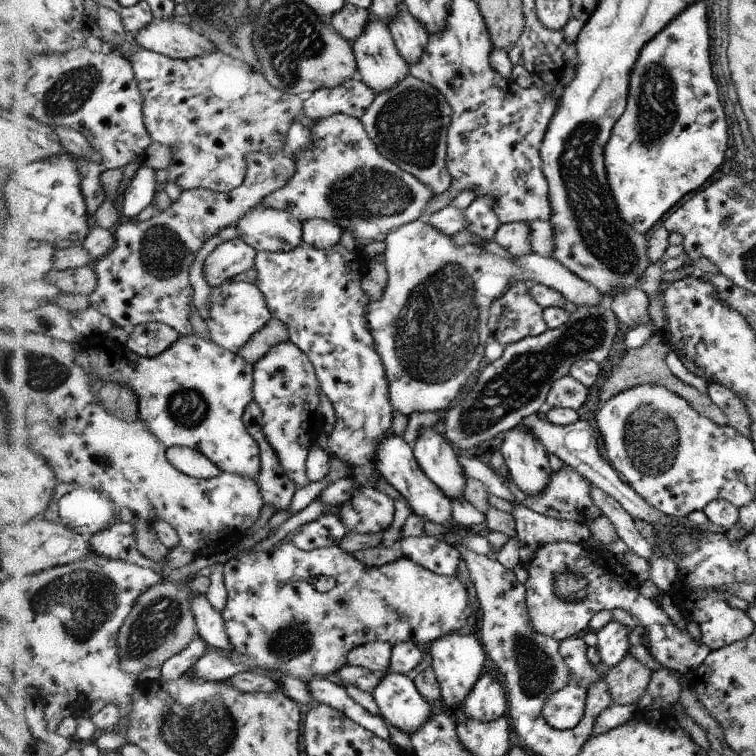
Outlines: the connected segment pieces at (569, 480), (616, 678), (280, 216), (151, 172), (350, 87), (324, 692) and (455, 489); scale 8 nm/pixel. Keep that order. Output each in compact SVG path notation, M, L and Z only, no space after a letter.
M568 466L562 468L562 470L558 470L558 472L554 472L548 487L541 495L525 494L522 490L518 489L518 486L511 480L509 475L507 481L505 481L505 478L502 478L502 480L519 504L548 517L588 526L602 514L597 506L593 504L593 500L590 497L593 486L580 473L575 472Z
M628 652L625 659L610 669L603 679L609 686L613 705L630 705L645 695L652 683L653 672Z
M262 203L246 213L236 227L242 231L241 238L258 252L289 252L303 240L303 226L300 220L286 210L263 207Z
M142 165L139 174L124 192L123 214L126 220L136 221L150 204L155 204L157 172L154 168Z
M353 77L341 86L314 91L303 104L302 114L314 121L334 114L360 119L375 98L376 93L364 81Z
M324 677L312 679L308 685L315 704L329 705L378 737L382 739L390 738L387 722L380 715L373 716L368 710L362 708L360 704L356 704L348 696L344 686L338 686L338 684L334 684L334 682L330 682Z
M425 427L414 442L413 454L425 476L449 499L464 498L466 476L440 427Z

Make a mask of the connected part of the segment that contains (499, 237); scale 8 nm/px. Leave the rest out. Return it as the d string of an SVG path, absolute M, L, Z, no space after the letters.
M523 221L502 223L493 241L506 249L514 258L517 258L532 252L530 234L532 234L530 224Z

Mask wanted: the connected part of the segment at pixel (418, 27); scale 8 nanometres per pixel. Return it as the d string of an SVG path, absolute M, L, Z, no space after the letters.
M403 7L388 24L396 38L397 50L402 56L408 57L410 64L418 63L428 43L427 29Z

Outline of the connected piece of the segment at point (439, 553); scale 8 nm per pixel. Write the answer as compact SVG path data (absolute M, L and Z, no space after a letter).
M437 537L399 538L397 546L400 547L403 557L429 569L438 575L452 577L457 574L461 559L461 548L458 545L448 545Z

